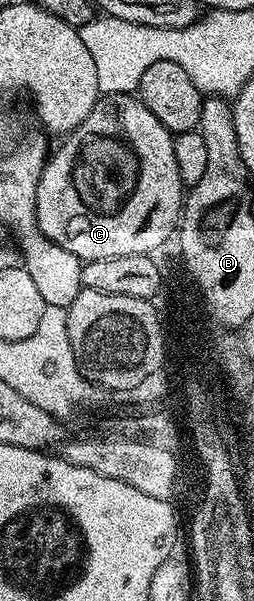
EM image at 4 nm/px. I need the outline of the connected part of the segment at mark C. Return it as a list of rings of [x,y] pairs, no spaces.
[[[106,94],[99,99],[94,109],[84,122],[80,122],[78,128],[70,132],[65,137],[66,140],[58,149],[53,149],[52,155],[47,159],[42,177],[36,190],[36,210],[38,216],[38,229],[44,233],[56,246],[64,246],[72,254],[76,254],[79,260],[95,260],[96,258],[116,258],[117,256],[127,256],[128,254],[147,254],[157,253],[157,248],[165,242],[166,239],[173,237],[176,232],[176,225],[179,223],[182,215],[182,205],[184,203],[184,185],[180,178],[180,170],[176,170],[176,154],[174,153],[174,136],[144,106],[141,100],[130,94]]]

